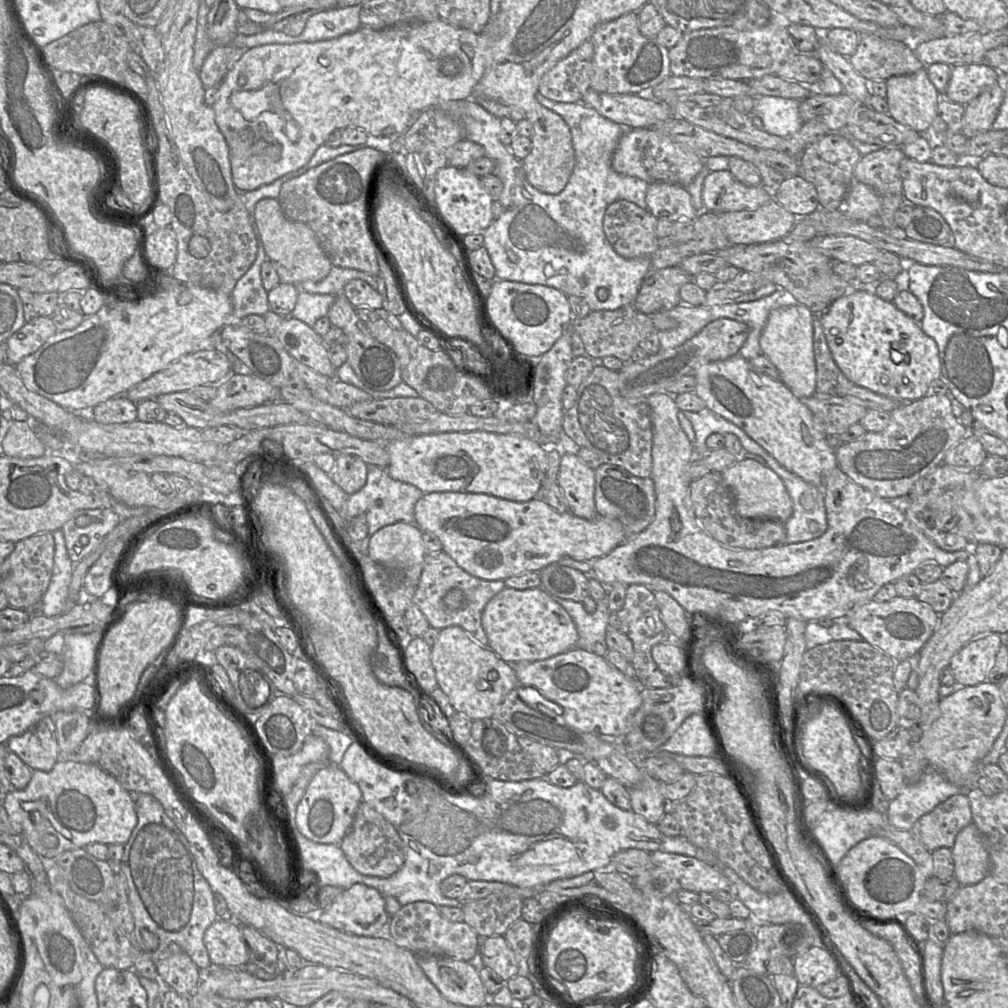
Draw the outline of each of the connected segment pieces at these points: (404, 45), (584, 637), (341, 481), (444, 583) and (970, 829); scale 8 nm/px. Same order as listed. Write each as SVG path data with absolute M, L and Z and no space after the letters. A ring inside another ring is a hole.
M441 18L424 23L398 24L381 30L361 26L357 31L344 34L337 38L318 42L299 42L294 44L265 44L255 46L245 51L243 56L234 64L218 86L216 101L212 105L215 121L230 150L230 163L233 183L239 192L253 191L263 185L268 185L280 177L305 166L317 148L323 145L328 135L336 129L356 127L365 130L373 136L388 136L391 140L403 135L413 120L424 110L436 107L439 103L451 100L466 100L472 98L473 88L491 64L491 49L485 44L480 33L458 28ZM268 143L281 145L281 157L274 161L261 154Z
M608 597L596 601L595 612L588 613L581 602L554 598L570 615L576 625L578 640L575 648L594 653L594 645L605 644L606 628L611 614Z
M356 455L336 457L333 470L328 473L332 480L347 494L359 491L367 481L368 464Z
M444 551L426 554L413 603L419 607L431 627L438 630L450 626L463 628L478 644L488 646L482 626L482 613L487 603L505 588L504 580L484 580L464 571Z
M973 822L959 831L951 852L954 878L961 886L977 884L990 874L986 841Z

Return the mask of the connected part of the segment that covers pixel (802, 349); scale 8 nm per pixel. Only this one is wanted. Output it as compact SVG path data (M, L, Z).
M800 303L775 308L770 312L759 339L762 354L776 366L780 380L799 399L808 398L816 393L813 319L814 313Z

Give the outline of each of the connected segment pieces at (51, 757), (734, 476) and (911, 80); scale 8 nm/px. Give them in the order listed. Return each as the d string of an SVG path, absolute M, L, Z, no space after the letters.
M46 716L20 735L11 737L6 746L31 770L49 772L60 760L55 723Z
M741 456L724 470L722 479L729 490L737 513L743 518L770 519L785 523L793 513L793 503L782 479L769 467Z
M926 69L886 80L888 114L919 134L930 135L942 95L930 81Z

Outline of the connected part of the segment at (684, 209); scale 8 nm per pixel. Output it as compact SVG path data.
M650 183L646 194L648 211L656 218L672 222L696 219L699 212L693 207L691 196L685 187L668 183Z

